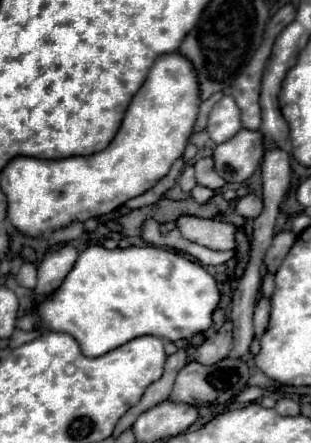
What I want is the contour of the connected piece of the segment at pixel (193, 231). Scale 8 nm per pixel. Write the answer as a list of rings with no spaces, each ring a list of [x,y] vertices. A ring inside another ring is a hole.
[[[181,217],[177,227],[181,229],[183,237],[213,251],[229,251],[235,247],[235,227],[231,223],[217,219]]]

